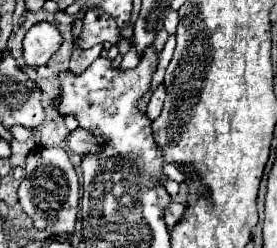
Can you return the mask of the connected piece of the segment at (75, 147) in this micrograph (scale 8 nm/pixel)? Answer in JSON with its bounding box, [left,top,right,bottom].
[67,128,105,154]

